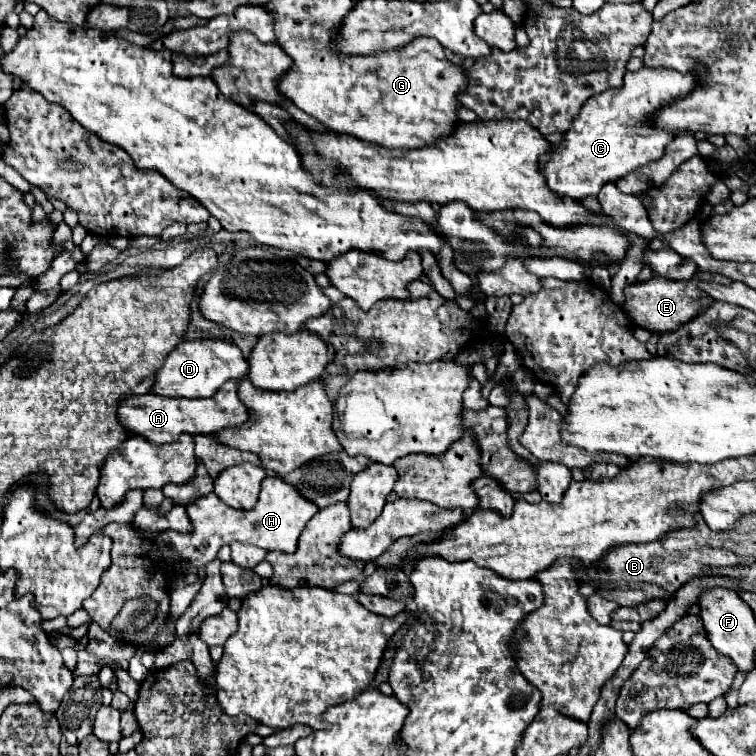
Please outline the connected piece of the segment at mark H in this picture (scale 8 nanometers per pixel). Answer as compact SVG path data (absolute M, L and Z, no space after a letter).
M268 476L262 482L260 500L250 510L234 510L228 504L224 504L214 492L208 496L198 498L196 502L186 506L186 512L194 524L192 536L180 536L170 532L174 538L164 538L166 544L178 552L184 560L190 560L194 566L206 566L214 556L218 554L220 546L230 542L242 542L260 546L264 550L280 550L280 552L294 552L298 538L306 526L306 522L318 512L314 504L306 504L290 484L286 484L280 476Z

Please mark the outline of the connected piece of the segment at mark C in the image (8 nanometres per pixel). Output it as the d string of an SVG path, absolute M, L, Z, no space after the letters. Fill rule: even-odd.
M644 66L638 72L626 72L620 88L590 96L566 132L564 142L554 146L550 156L542 156L542 172L550 190L574 200L598 196L606 182L616 182L628 172L660 160L674 134L656 128L652 116L664 106L688 96L696 84L694 72L682 74L672 68Z

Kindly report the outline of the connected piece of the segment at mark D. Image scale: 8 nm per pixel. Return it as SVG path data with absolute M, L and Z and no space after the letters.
M190 340L180 342L164 360L154 380L154 394L168 398L206 398L228 380L242 380L248 372L248 362L240 348L224 340Z

